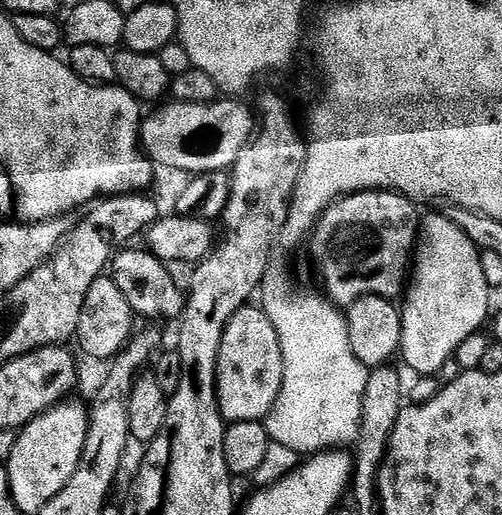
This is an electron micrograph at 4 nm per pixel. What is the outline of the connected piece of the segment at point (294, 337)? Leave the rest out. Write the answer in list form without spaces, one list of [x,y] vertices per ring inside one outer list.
[[[274,264],[269,272],[265,274],[265,280],[259,290],[259,305],[264,309],[267,319],[271,319],[271,323],[275,323],[275,331],[279,331],[279,347],[283,347],[283,387],[279,391],[279,399],[275,399],[275,407],[271,407],[271,411],[265,417],[263,422],[265,430],[269,432],[269,440],[272,442],[267,447],[267,455],[263,459],[263,463],[259,467],[259,471],[255,471],[251,481],[254,486],[268,487],[273,485],[279,479],[283,479],[291,470],[297,468],[299,464],[299,456],[297,453],[305,453],[301,455],[312,455],[314,453],[323,453],[326,449],[340,449],[349,447],[354,444],[359,435],[359,423],[361,422],[361,412],[363,411],[363,391],[367,391],[367,379],[370,370],[365,368],[363,363],[359,363],[359,359],[355,359],[355,351],[351,351],[351,339],[347,335],[347,323],[345,322],[345,313],[338,306],[334,305],[328,297],[317,293],[304,293],[301,289],[293,289],[293,285],[289,282],[289,277],[285,274],[285,269],[281,265]]]

